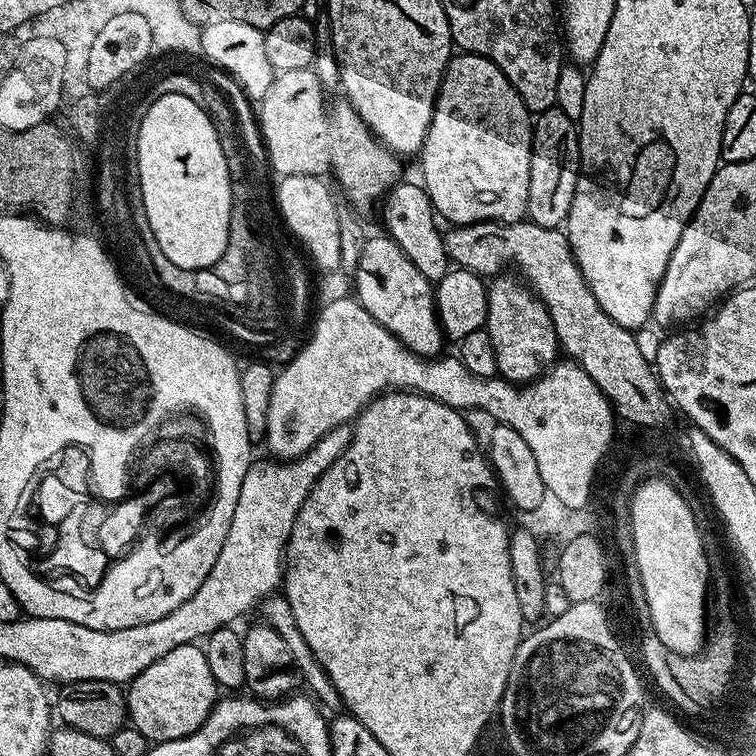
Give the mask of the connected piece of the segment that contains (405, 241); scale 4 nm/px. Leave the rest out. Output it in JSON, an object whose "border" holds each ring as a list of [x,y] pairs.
{"border":[[[423,183],[395,184],[384,197],[383,208],[384,224],[388,227],[385,228],[387,235],[391,236],[392,241],[399,246],[402,254],[406,254],[406,258],[410,258],[410,262],[414,262],[414,266],[418,266],[418,270],[422,270],[422,274],[428,280],[435,282],[444,277],[450,271],[448,251],[444,245],[444,232],[436,225],[438,216]]]}

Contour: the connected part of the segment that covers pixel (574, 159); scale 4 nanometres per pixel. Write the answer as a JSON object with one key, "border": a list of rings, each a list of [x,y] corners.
{"border":[[[557,107],[539,113],[533,121],[527,219],[547,229],[560,228],[567,221],[570,206],[573,204],[579,165],[580,144],[577,123]]]}

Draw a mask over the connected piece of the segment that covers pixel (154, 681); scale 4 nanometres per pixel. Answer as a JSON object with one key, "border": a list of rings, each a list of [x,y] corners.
{"border":[[[199,643],[183,644],[158,662],[146,666],[127,685],[128,720],[149,740],[161,744],[194,734],[206,722],[218,699],[218,687],[203,647]]]}

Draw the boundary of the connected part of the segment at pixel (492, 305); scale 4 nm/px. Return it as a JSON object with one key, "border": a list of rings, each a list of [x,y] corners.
{"border":[[[504,272],[494,276],[488,284],[487,294],[487,322],[485,331],[490,334],[494,345],[495,364],[497,373],[512,383],[531,383],[541,373],[545,372],[557,361],[560,347],[557,342],[557,332],[554,330],[553,320],[549,316],[544,304],[536,293],[519,277],[510,276]]]}

